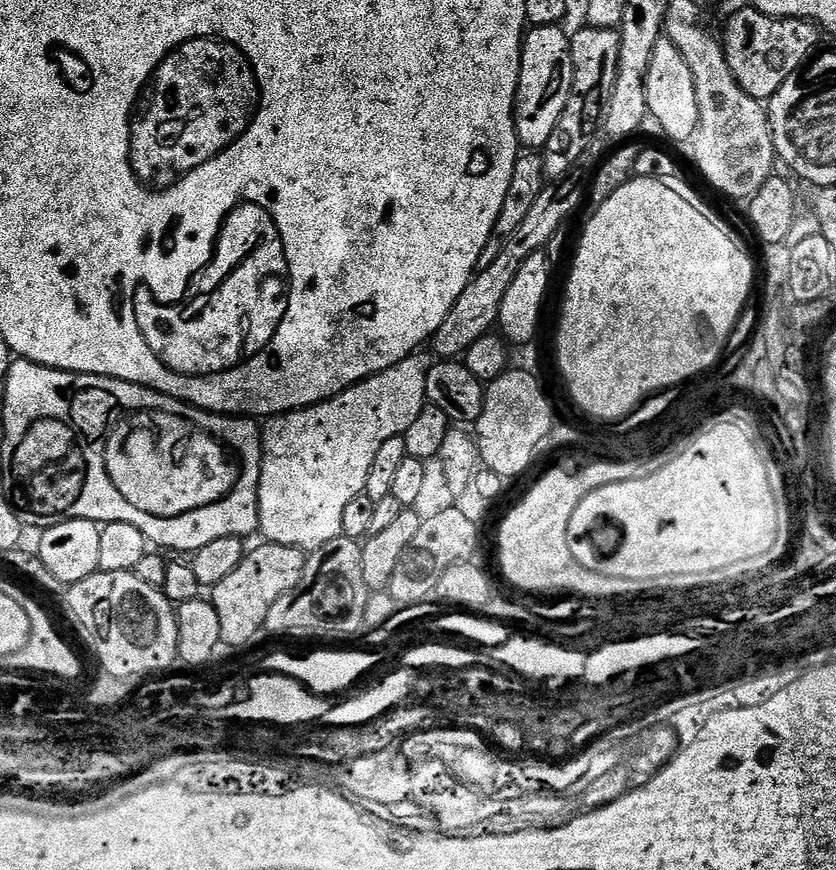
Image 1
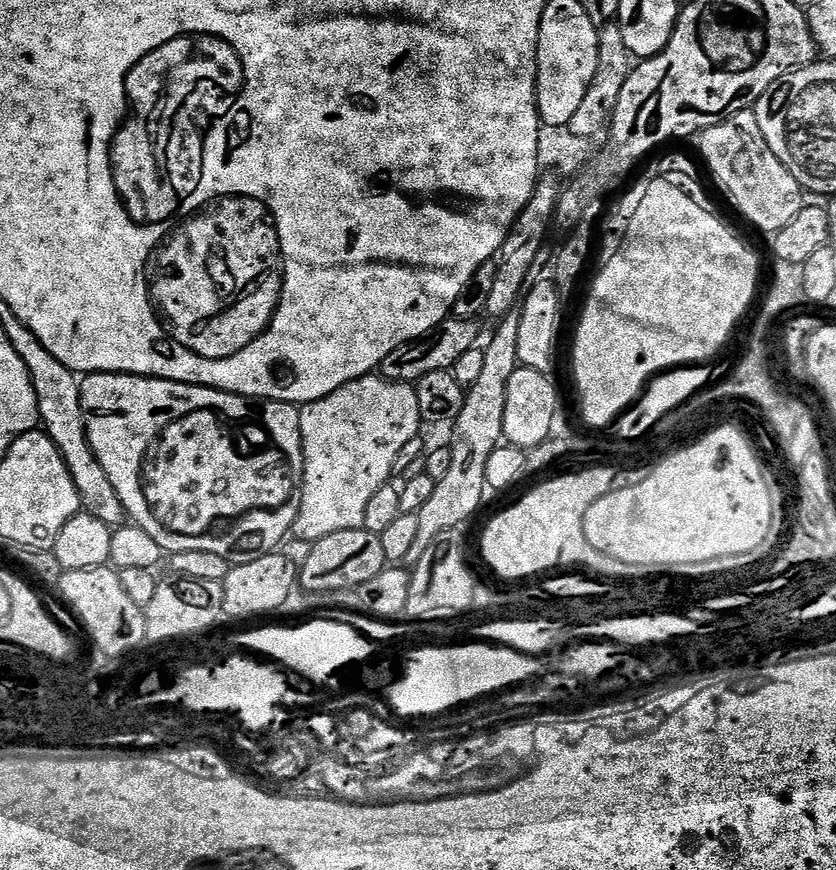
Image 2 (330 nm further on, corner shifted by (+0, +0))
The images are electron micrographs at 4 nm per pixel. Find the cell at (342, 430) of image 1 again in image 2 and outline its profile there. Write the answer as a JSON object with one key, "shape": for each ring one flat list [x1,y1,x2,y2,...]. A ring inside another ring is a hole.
{"shape":[[379,374,360,376,346,382,338,390,300,408,304,476,299,482,302,502,291,535,298,540,315,542,342,530,364,527,366,506,383,484,394,476,394,458,406,442,421,435,422,421,418,410,418,394,412,384,385,380]]}

